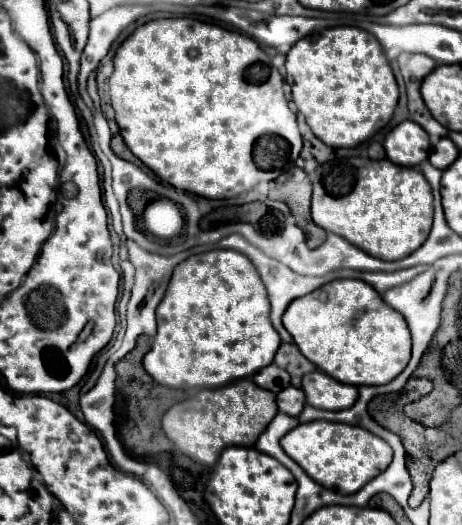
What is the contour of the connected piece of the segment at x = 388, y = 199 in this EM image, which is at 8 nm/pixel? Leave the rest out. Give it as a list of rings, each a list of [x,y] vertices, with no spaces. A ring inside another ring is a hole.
[[[340,158],[320,164],[312,174],[312,220],[328,232],[346,238],[350,244],[362,248],[380,260],[406,258],[418,250],[432,228],[432,186],[416,168],[404,168],[390,160],[370,158]]]

